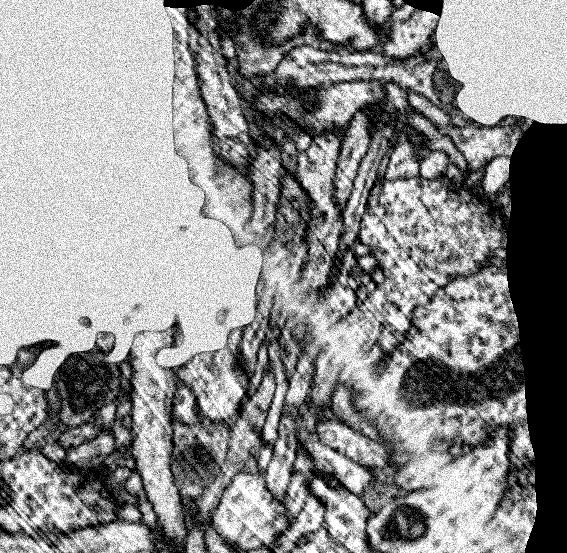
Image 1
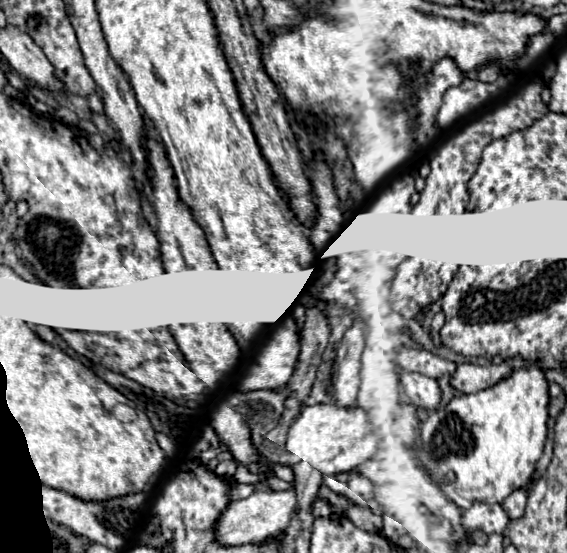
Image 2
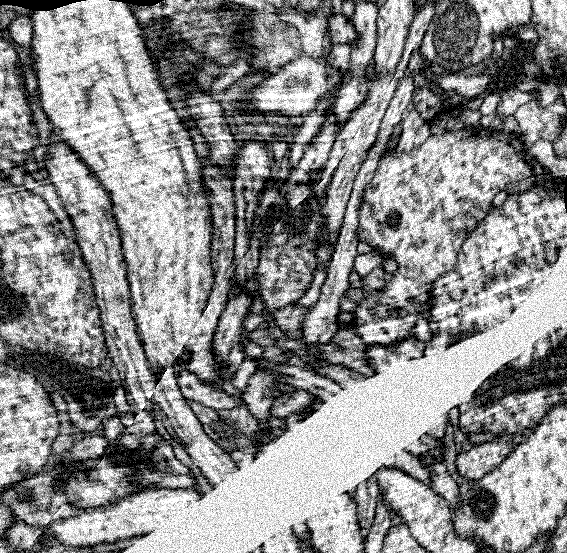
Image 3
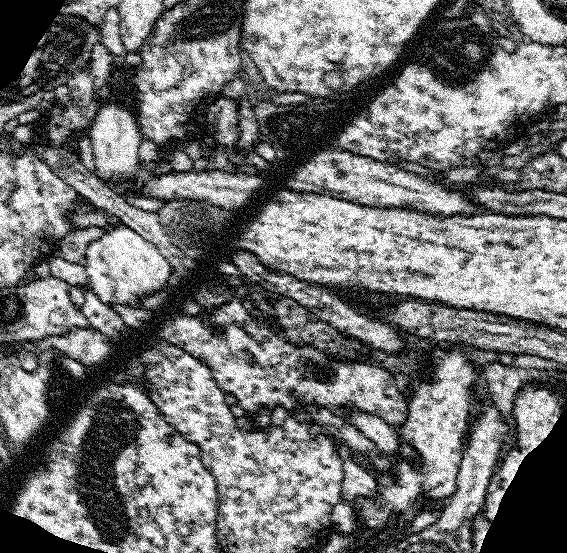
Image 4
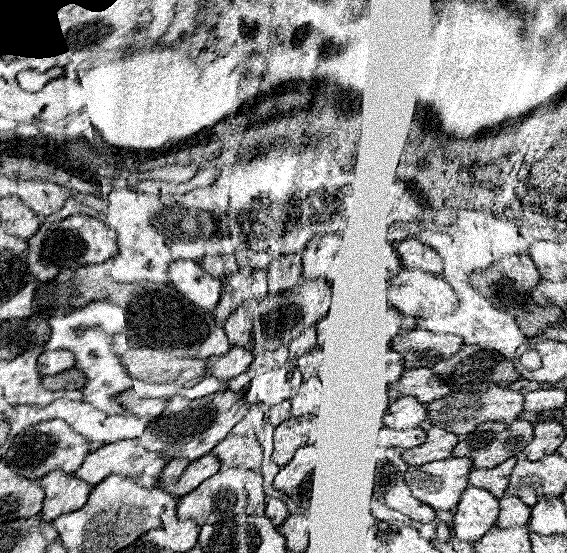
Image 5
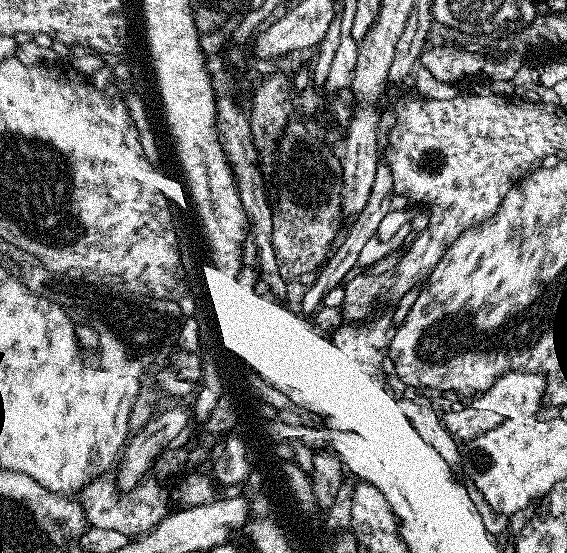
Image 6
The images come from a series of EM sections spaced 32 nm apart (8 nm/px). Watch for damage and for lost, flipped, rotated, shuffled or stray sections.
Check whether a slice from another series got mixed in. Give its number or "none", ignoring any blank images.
5

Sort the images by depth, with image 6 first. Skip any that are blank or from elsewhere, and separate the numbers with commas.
6, 3, 1, 4, 2

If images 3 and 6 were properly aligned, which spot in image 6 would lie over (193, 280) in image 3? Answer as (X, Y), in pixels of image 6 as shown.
(227, 221)

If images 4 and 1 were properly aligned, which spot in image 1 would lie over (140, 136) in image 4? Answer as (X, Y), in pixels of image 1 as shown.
(123, 523)

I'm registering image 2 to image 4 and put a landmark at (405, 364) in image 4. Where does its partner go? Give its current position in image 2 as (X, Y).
(325, 128)

